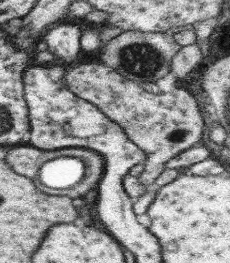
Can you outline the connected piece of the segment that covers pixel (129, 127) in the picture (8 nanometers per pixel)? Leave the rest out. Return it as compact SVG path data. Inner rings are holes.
M86 63L69 67L64 72L64 75L61 75L59 81L63 83L66 89L69 89L76 95L76 97L88 101L88 103L94 105L106 118L118 124L128 136L128 139L144 151L145 157L148 157L148 159L145 158L142 171L137 177L138 182L144 187L149 186L158 178L158 175L165 169L164 164L166 161L171 160L185 149L201 143L200 136L206 127L204 122L202 122L202 115L199 113L200 105L183 88L175 88L171 92L152 94L146 92L142 88L142 85L134 81L129 81L102 63Z

